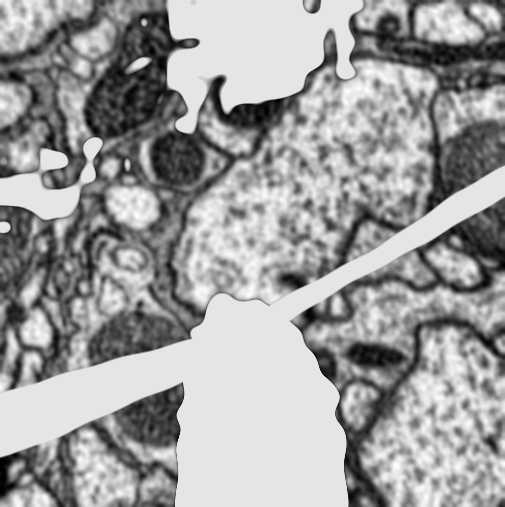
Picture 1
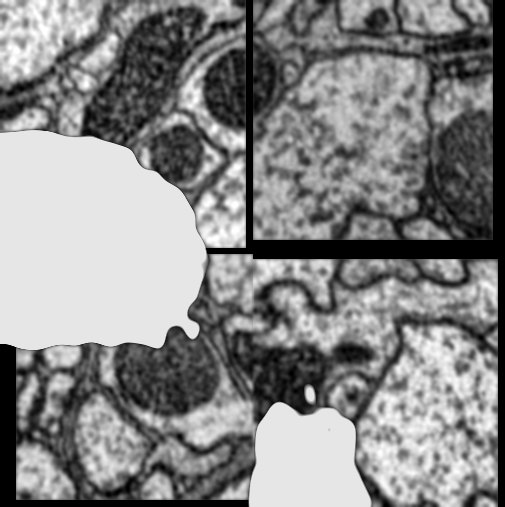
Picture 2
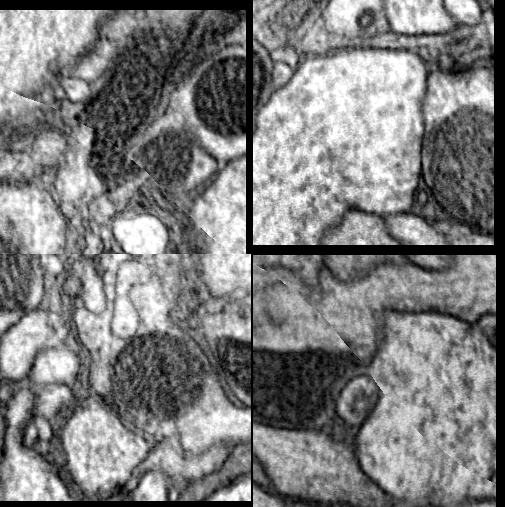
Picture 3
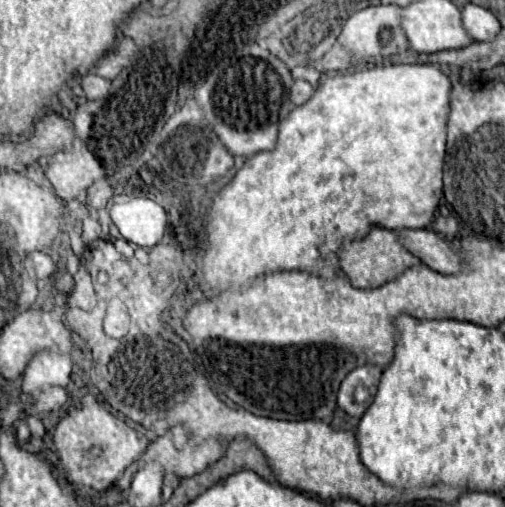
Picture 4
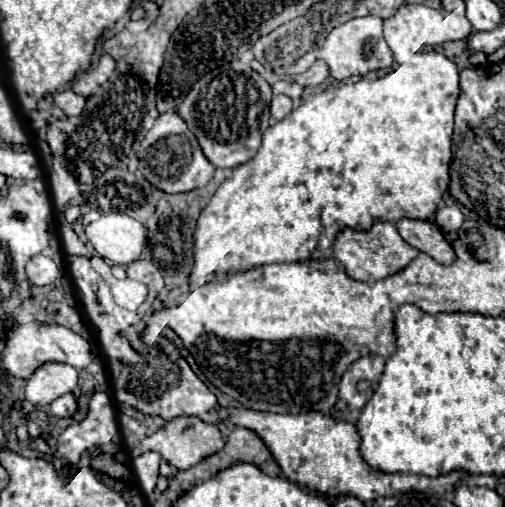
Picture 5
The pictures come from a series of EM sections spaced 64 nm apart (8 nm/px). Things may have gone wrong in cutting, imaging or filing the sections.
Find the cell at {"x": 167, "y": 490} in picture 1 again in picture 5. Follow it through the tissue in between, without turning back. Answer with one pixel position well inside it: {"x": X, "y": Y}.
{"x": 184, "y": 442}

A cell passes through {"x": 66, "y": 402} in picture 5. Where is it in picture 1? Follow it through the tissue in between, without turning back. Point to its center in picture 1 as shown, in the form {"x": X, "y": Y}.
{"x": 31, "y": 364}

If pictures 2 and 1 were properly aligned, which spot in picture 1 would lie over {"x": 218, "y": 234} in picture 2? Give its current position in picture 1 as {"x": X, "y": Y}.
{"x": 221, "y": 231}

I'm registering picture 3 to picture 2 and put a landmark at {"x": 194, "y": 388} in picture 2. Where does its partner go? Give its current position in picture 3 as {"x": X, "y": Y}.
{"x": 186, "y": 396}

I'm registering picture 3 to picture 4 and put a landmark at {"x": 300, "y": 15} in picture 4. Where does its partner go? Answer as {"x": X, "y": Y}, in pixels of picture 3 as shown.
{"x": 279, "y": 0}

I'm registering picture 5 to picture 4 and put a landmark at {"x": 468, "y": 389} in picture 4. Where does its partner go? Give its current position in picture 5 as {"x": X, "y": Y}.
{"x": 472, "y": 381}

